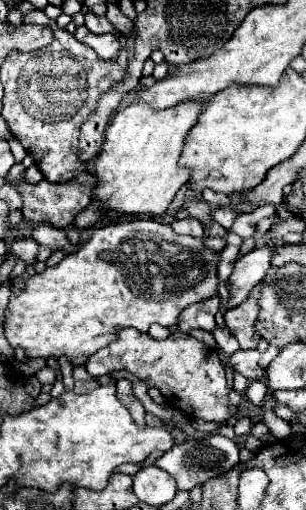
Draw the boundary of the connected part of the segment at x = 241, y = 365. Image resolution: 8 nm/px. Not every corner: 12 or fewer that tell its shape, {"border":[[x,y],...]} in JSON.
{"border":[[235,351],[231,365],[247,379],[263,379],[261,351]]}

